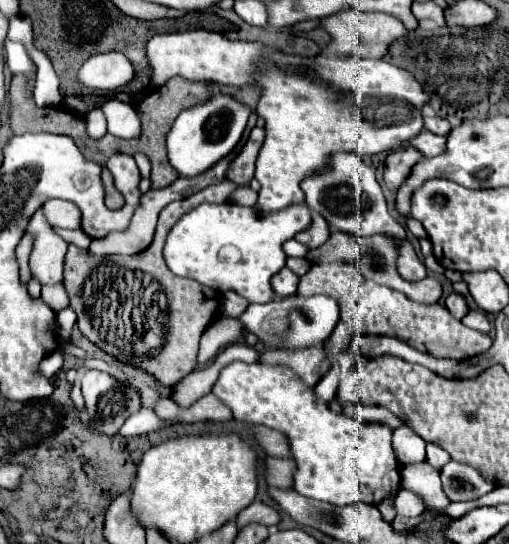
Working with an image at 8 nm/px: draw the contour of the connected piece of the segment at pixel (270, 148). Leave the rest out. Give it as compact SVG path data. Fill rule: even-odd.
M208 30L157 34L147 43L146 52L150 63L150 82L154 86L162 86L170 78L182 76L190 82L218 82L234 88L256 86L260 90L256 112L266 122L266 140L256 160L256 180L262 184L258 202L252 208L256 216L268 216L288 206L304 204L304 194L298 186L300 180L320 170L332 152L356 152L358 156L372 156L384 150L400 148L422 130L420 108L428 102L428 96L410 72L400 70L384 60L364 60L356 56L332 58L324 54L318 54L316 58L302 58L284 54L276 48L270 52L270 48L262 46L260 42L228 40L224 34Z

